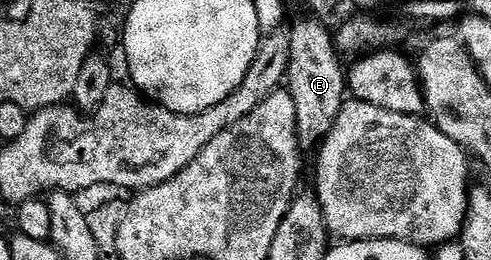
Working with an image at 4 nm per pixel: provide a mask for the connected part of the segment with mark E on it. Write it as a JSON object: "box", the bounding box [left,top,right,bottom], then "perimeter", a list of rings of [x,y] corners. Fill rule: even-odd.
{"box":[284,18,348,150],"perimeter":[[[318,18],[302,20],[294,29],[289,29],[290,38],[290,61],[284,81],[288,89],[292,102],[296,102],[296,134],[298,135],[298,147],[303,150],[317,149],[325,140],[326,135],[332,130],[336,118],[340,114],[342,105],[348,99],[348,72],[342,63],[343,57],[338,51],[336,36],[322,25],[323,21]]]}

